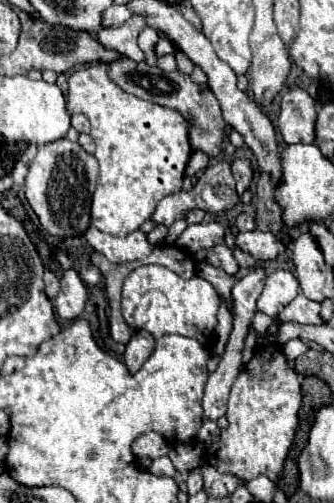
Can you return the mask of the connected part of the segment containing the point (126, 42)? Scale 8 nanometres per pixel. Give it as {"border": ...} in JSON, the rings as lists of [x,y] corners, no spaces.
{"border":[[[131,17],[125,25],[113,29],[113,33],[111,33],[111,29],[97,31],[97,41],[105,49],[113,49],[113,51],[127,55],[127,57],[131,57],[131,59],[140,63],[145,60],[145,55],[138,47],[137,38],[139,31],[145,26],[146,22],[141,17]]]}

